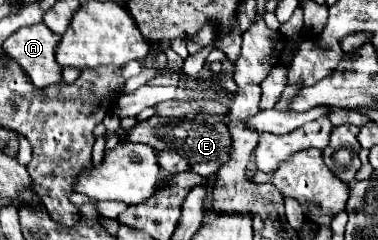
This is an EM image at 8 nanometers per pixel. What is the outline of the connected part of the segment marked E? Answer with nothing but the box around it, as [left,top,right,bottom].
[132,115,232,177]

